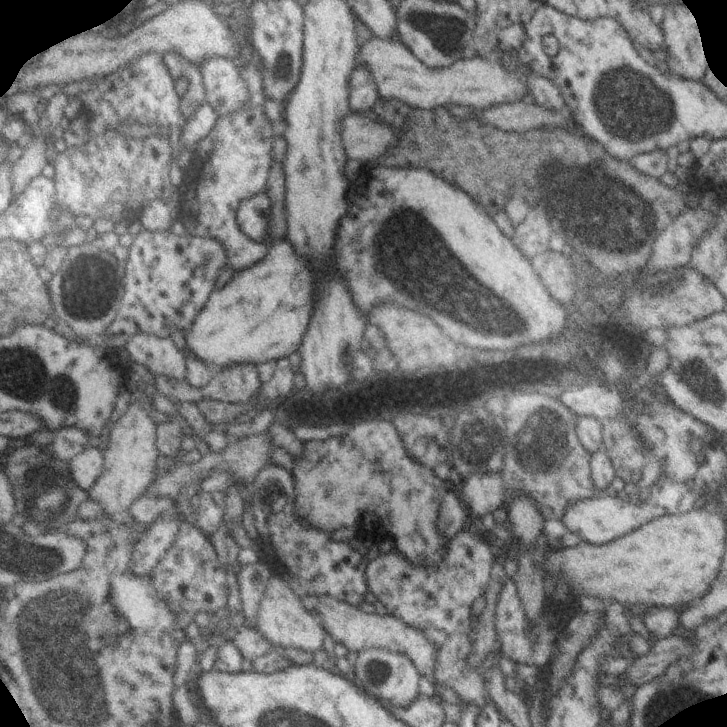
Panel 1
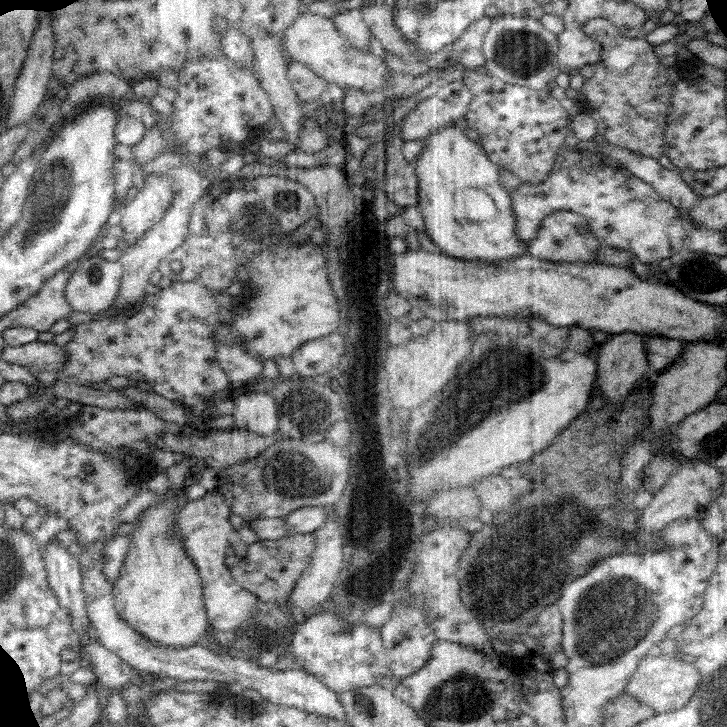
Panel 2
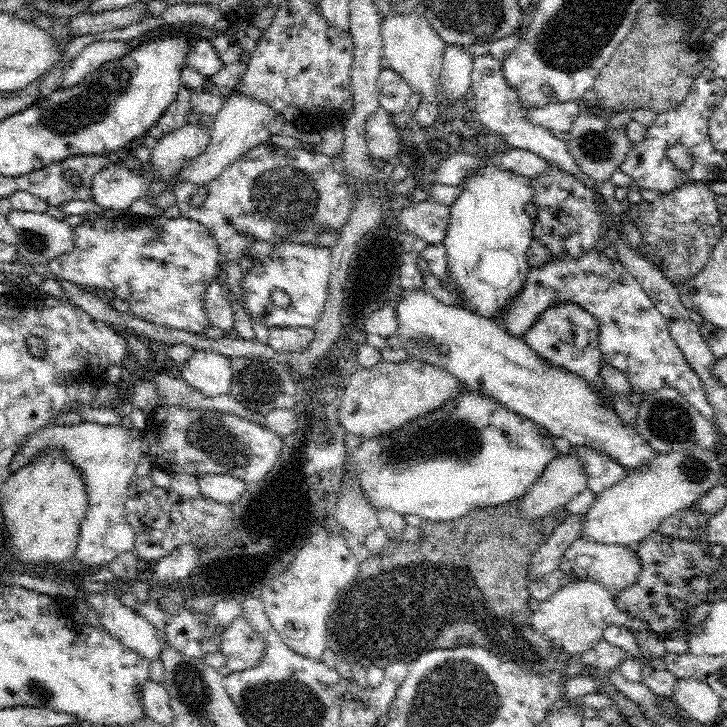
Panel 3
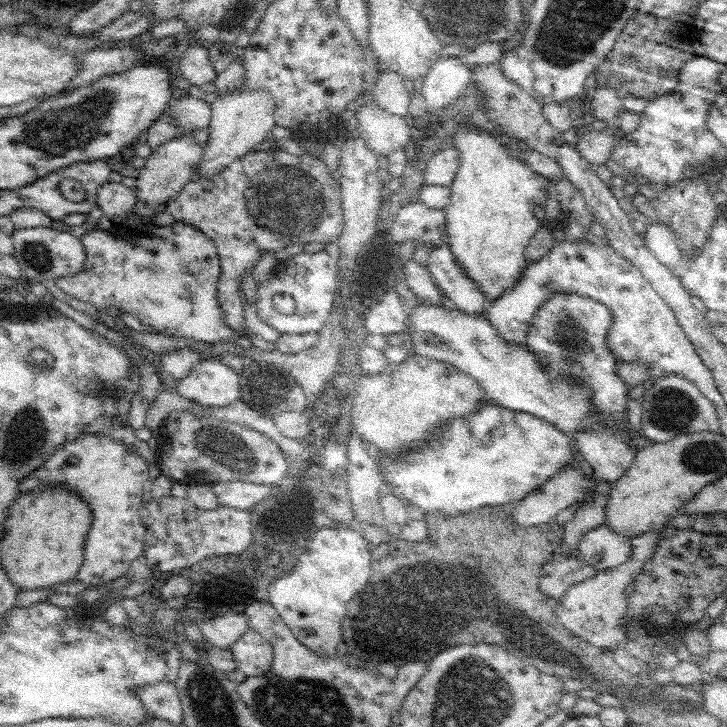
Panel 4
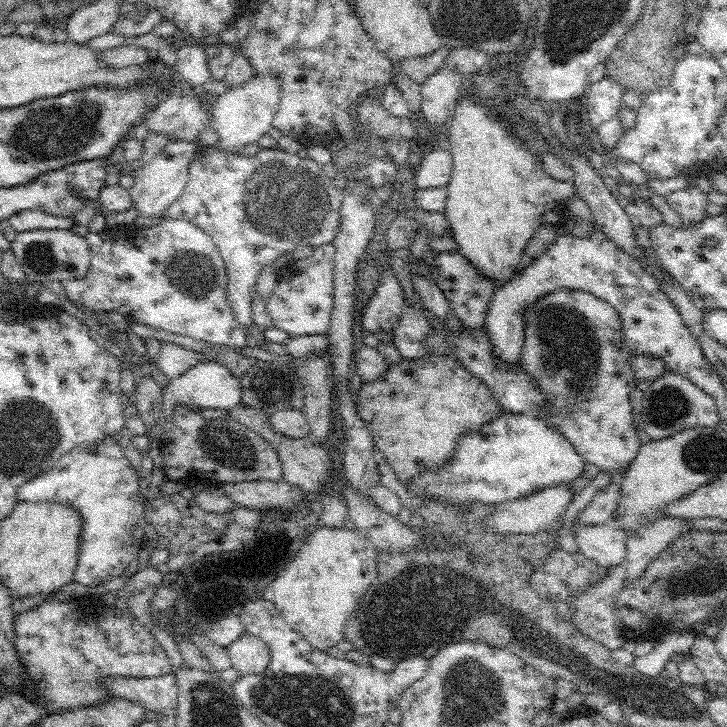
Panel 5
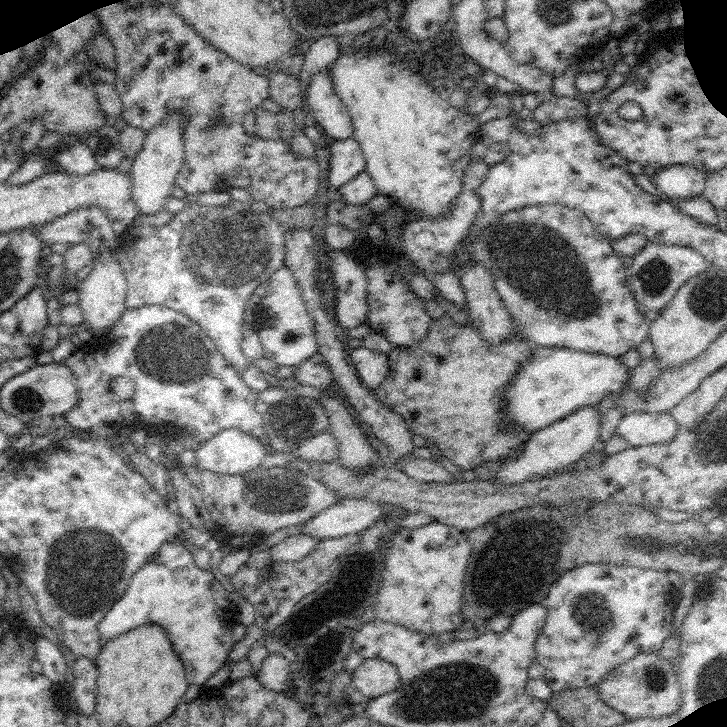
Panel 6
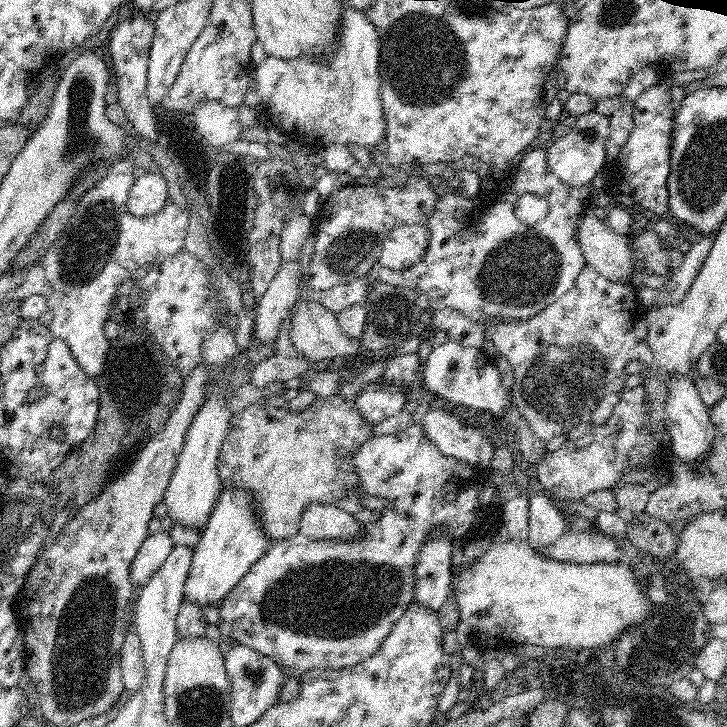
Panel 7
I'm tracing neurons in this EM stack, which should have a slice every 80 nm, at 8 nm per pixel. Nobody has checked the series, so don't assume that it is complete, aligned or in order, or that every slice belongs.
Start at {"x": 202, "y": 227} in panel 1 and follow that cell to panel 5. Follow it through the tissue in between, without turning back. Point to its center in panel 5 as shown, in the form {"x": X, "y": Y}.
{"x": 635, "y": 285}

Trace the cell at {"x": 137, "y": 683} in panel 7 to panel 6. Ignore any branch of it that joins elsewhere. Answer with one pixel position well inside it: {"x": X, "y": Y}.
{"x": 695, "y": 408}

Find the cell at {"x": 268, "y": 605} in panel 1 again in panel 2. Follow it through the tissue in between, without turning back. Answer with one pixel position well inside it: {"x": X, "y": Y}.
{"x": 145, "y": 211}

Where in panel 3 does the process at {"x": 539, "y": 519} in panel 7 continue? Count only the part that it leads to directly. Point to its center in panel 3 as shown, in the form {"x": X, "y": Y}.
{"x": 450, "y": 172}

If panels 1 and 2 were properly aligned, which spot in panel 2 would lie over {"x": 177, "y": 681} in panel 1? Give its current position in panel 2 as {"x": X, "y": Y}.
{"x": 119, "y": 75}

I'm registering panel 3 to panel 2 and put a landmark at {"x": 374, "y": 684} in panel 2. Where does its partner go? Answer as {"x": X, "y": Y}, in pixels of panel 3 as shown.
{"x": 207, "y": 664}

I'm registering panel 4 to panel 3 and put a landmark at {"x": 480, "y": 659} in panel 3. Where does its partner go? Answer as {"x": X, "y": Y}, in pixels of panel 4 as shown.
{"x": 495, "y": 657}

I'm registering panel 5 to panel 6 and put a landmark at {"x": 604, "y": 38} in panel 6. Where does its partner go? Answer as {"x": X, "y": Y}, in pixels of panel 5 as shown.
{"x": 717, "y": 167}

